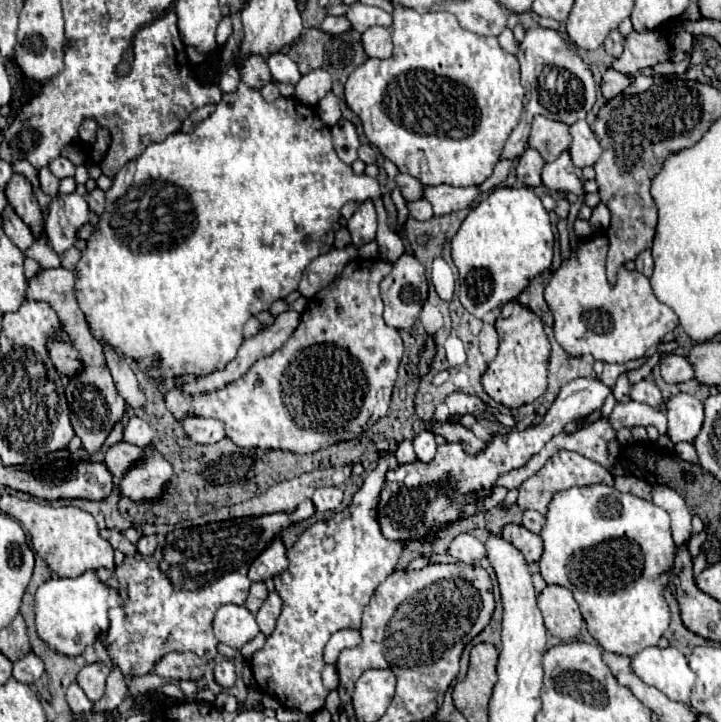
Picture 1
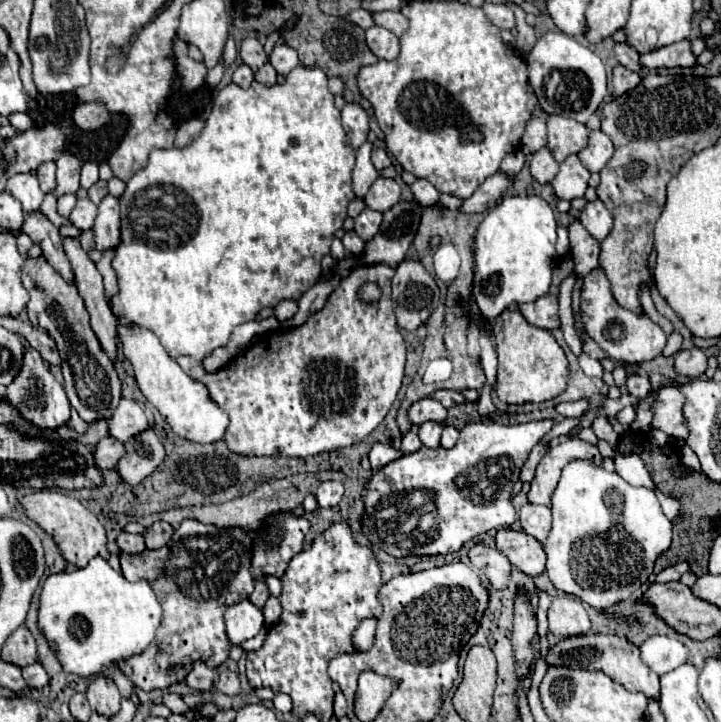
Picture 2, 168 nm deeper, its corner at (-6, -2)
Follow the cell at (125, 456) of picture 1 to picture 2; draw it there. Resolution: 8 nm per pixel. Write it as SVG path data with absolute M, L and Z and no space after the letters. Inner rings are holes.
M102 438L94 448L94 462L100 470L116 468L116 462L124 456L124 446L116 438Z

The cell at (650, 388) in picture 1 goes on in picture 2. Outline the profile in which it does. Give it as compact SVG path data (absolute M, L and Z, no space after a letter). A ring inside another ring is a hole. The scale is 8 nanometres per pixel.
M638 372L638 374L628 376L628 380L626 380L626 388L628 388L628 392L632 392L634 396L646 396L648 390L650 390L652 386L650 386L648 376L646 376L644 372Z

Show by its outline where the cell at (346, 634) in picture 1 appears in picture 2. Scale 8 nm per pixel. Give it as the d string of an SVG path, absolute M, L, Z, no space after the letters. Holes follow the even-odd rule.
M374 617L366 618L359 624L358 630L354 632L354 646L356 646L356 650L360 650L360 652L370 650L372 642L374 642L374 628L376 628L376 625L377 619Z

